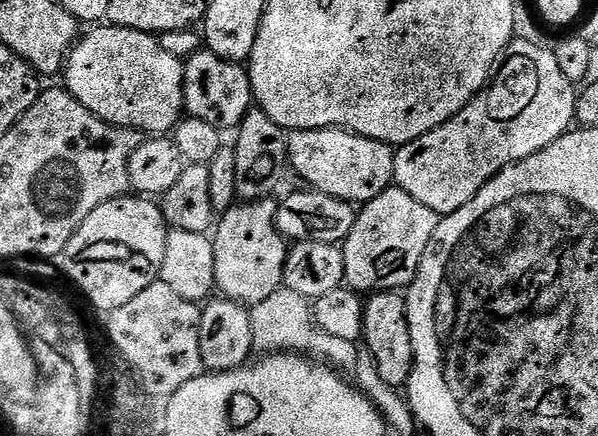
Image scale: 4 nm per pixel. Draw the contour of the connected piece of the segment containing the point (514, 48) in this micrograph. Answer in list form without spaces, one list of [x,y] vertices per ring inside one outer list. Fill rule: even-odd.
[[[512,38],[493,78],[478,95],[465,104],[449,121],[437,129],[402,144],[395,151],[394,186],[409,193],[413,201],[421,201],[425,209],[433,209],[442,217],[452,215],[461,205],[469,205],[497,173],[509,165],[553,145],[575,123],[576,84],[569,82],[557,65],[555,52],[549,48],[531,45],[527,41]]]

